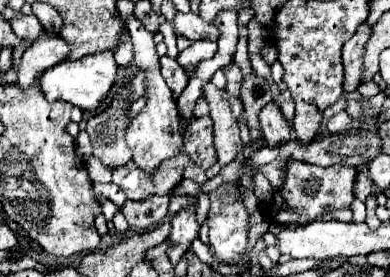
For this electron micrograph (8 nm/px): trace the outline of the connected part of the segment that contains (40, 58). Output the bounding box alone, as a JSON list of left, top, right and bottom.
[19,33,69,87]

